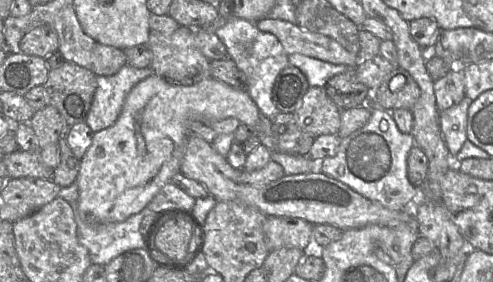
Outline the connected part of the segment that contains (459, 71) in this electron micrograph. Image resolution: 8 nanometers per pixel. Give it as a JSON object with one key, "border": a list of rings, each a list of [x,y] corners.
{"border":[[[452,65],[452,70],[434,82],[434,92],[439,112],[459,104],[465,97],[463,66]]]}

